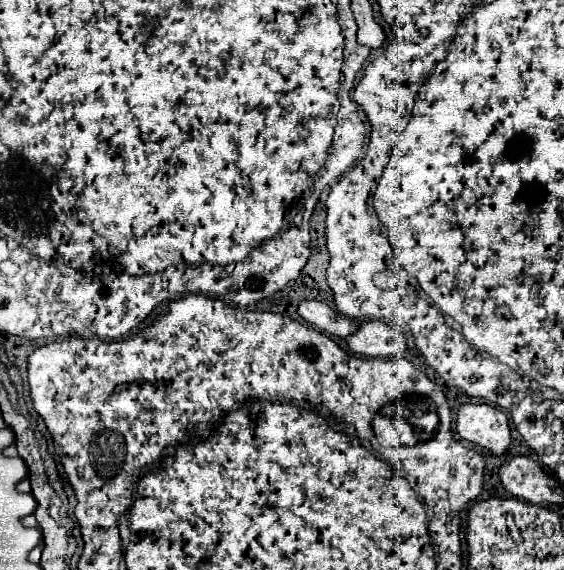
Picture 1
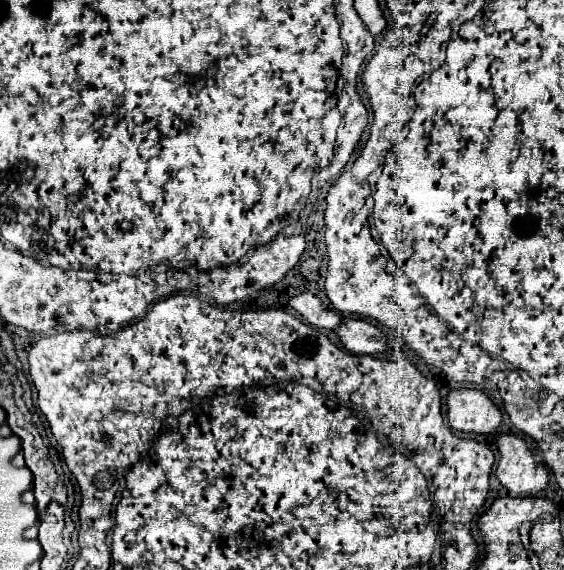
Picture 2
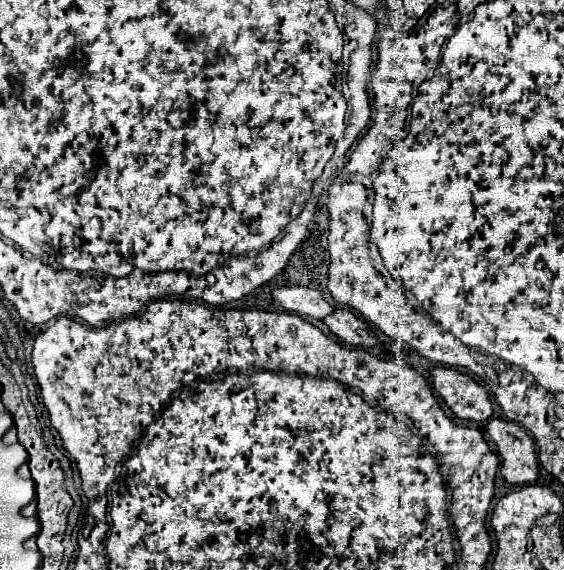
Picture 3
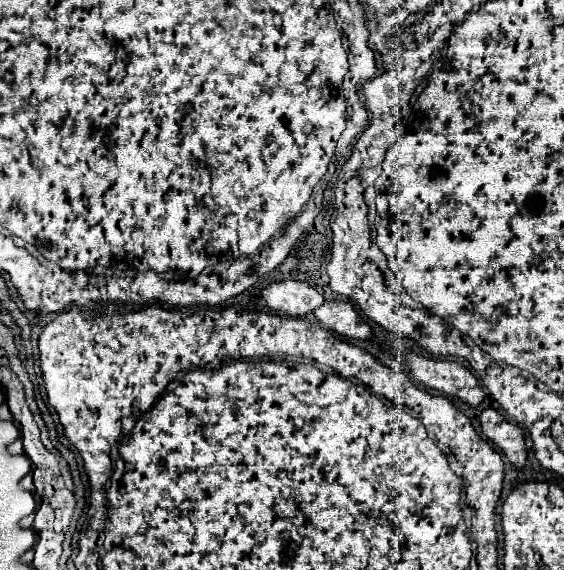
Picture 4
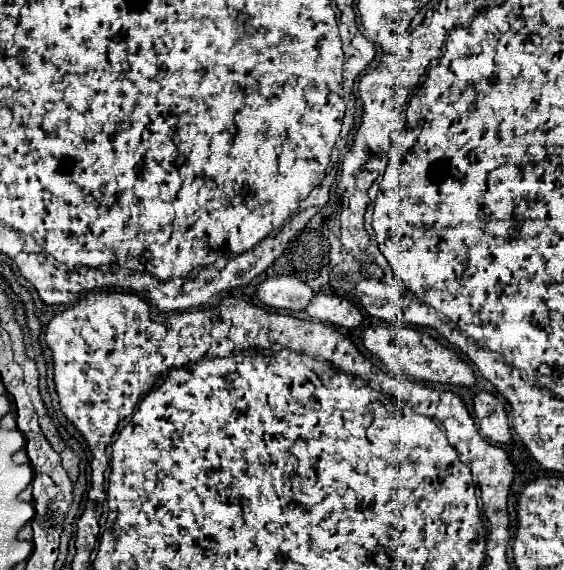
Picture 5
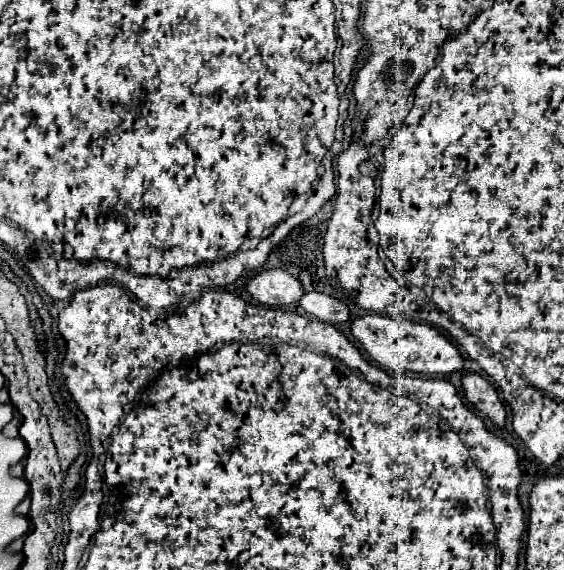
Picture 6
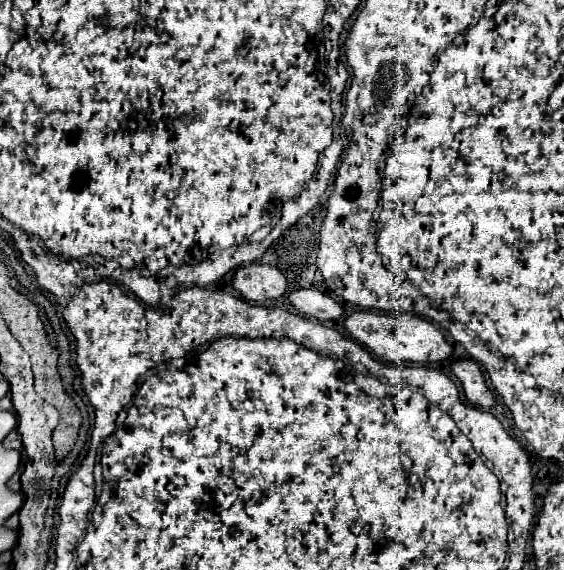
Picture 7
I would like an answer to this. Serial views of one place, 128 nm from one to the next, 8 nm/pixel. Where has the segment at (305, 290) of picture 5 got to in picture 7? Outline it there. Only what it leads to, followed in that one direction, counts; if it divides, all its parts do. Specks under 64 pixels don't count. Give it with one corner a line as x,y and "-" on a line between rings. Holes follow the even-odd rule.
248,264
238,268
234,276
234,288
252,302
276,300
286,292
284,274
270,264

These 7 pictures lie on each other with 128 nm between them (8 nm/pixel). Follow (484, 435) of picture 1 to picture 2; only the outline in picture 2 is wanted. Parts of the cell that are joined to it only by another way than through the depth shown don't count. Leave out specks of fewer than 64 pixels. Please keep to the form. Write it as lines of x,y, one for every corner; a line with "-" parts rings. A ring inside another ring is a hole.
454,388
448,392
448,422
460,432
494,434
502,422
500,410
478,388

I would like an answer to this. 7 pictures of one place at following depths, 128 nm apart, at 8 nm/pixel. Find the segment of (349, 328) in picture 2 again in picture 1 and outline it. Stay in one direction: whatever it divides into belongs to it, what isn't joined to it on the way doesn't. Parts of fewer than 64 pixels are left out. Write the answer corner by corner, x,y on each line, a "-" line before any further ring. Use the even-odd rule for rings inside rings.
380,320
360,322
356,332
346,336
346,344
356,356
368,358
392,358
406,352
406,336

